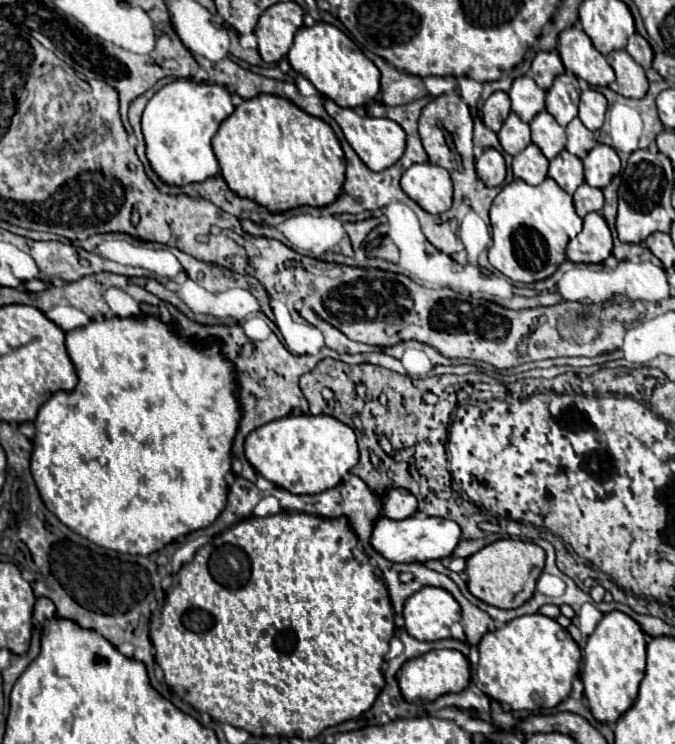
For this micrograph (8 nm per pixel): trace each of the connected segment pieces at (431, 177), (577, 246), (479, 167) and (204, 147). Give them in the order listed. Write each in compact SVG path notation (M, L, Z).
M422 163L412 165L404 171L404 177L400 179L400 187L404 193L416 201L424 211L438 215L452 207L452 181L446 169Z
M600 213L584 217L584 229L570 241L566 255L574 263L602 263L612 253L612 235Z
M484 149L484 153L476 159L476 173L488 187L502 185L506 177L504 157L496 149Z
M178 79L164 85L148 101L142 115L142 135L152 171L172 187L200 183L218 175L220 165L210 141L220 123L232 115L232 111L232 93L222 85L194 83L192 79Z

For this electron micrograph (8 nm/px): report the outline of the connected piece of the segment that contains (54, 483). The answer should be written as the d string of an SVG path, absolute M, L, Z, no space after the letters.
M136 317L136 319L94 319L82 329L74 329L66 333L66 349L76 367L78 385L72 393L58 391L54 393L38 411L34 421L36 439L34 439L34 453L32 453L32 477L38 485L40 497L44 505L72 531L80 533L84 539L100 545L104 549L112 549L118 553L132 553L132 555L150 555L160 551L164 545L172 543L174 539L188 535L192 531L204 529L214 523L214 519L222 513L226 505L228 493L228 475L230 475L230 451L232 439L236 435L240 423L240 407L236 401L236 385L232 363L220 355L220 341L208 339L204 349L196 349L192 343L184 341L174 329L164 325L156 317Z

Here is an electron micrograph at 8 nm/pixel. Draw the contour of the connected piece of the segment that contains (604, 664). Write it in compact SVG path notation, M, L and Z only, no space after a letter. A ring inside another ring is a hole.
M622 611L606 613L594 633L588 637L580 673L580 679L584 683L584 699L596 721L614 723L632 707L638 697L638 685L644 677L644 669L646 641L640 625Z

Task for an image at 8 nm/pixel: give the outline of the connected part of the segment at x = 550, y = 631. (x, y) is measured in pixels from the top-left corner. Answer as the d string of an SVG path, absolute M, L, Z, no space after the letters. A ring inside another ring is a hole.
M540 613L522 615L504 627L486 633L478 643L478 687L512 711L554 709L570 695L572 681L580 671L582 653L570 633L556 619Z

